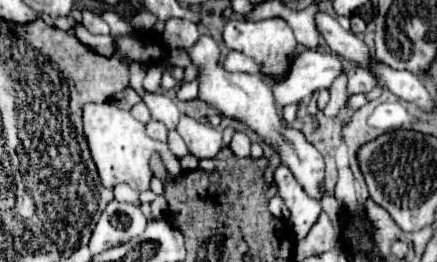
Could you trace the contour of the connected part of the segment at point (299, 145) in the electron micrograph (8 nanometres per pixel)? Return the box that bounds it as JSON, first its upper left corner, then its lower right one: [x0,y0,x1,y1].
[188,36,324,198]

